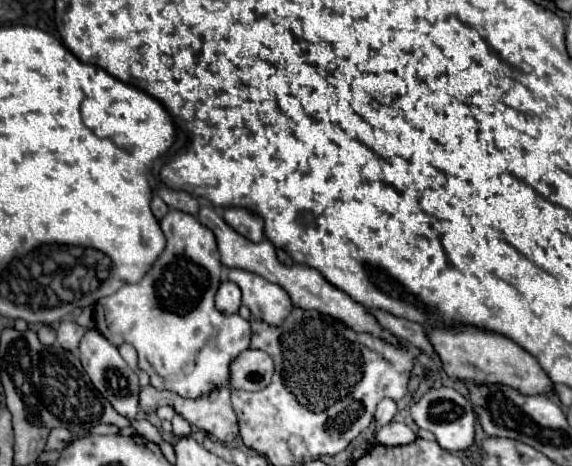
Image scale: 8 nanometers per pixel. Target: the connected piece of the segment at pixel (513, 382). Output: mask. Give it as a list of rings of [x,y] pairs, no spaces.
[[[459,327],[459,331],[429,331],[429,339],[451,379],[473,385],[509,385],[521,395],[553,393],[553,381],[543,371],[539,361],[503,335],[479,331],[477,327]]]

